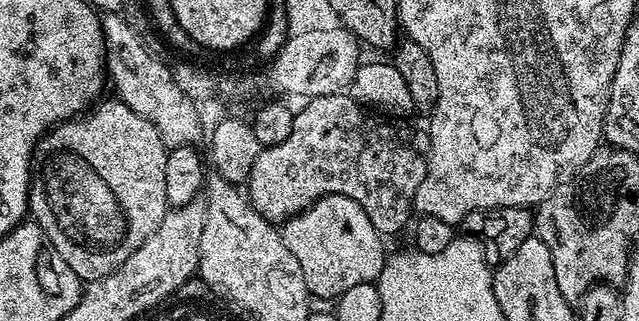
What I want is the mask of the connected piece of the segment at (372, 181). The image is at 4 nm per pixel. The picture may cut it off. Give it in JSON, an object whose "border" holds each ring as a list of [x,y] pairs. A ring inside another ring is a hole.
{"border":[[[344,91],[338,94],[323,94],[322,97],[314,97],[307,100],[303,105],[305,107],[301,111],[297,110],[294,114],[294,129],[290,129],[290,137],[286,137],[286,141],[282,141],[282,145],[261,147],[257,159],[254,160],[254,169],[250,169],[250,177],[246,184],[246,198],[253,209],[259,215],[265,215],[271,224],[280,225],[289,219],[293,219],[296,215],[301,215],[307,207],[312,206],[322,197],[327,195],[346,196],[362,205],[363,212],[366,213],[371,224],[374,225],[375,231],[382,237],[389,237],[388,235],[400,232],[405,227],[410,213],[413,214],[414,193],[417,192],[418,186],[421,185],[422,178],[425,176],[428,168],[429,137],[427,130],[408,127],[400,124],[403,123],[400,121],[385,121],[383,118],[369,113],[365,110],[363,104],[358,103],[351,94]]]}

